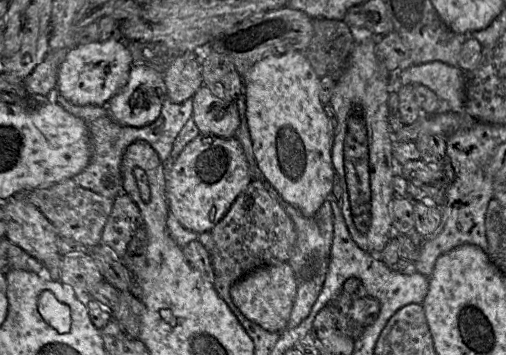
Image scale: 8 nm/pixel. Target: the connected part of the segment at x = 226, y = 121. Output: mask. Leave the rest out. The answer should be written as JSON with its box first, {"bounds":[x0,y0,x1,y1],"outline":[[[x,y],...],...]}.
{"bounds":[192,86,240,138],"outline":[[[201,86],[192,97],[193,113],[199,131],[203,135],[231,138],[240,125],[236,102],[228,102],[215,96],[208,87]]]}

